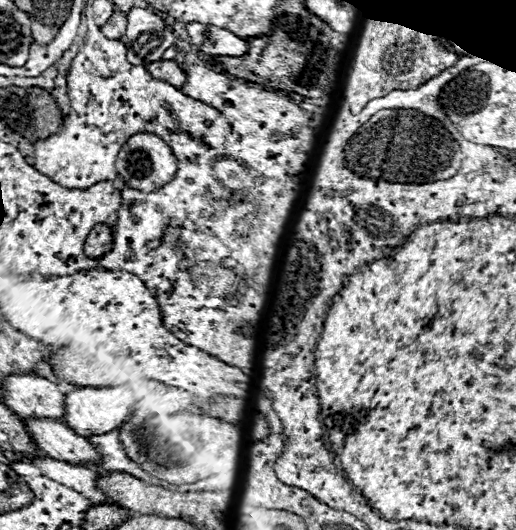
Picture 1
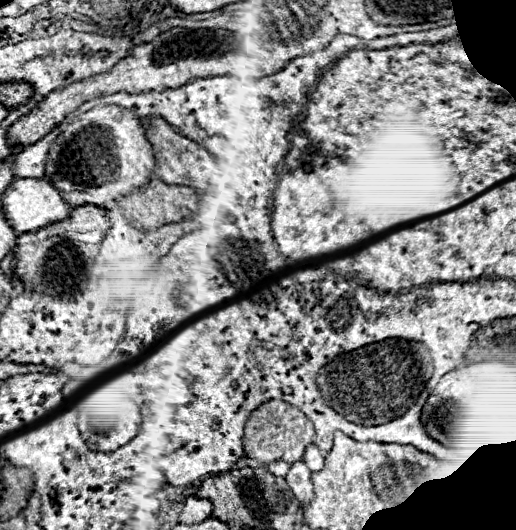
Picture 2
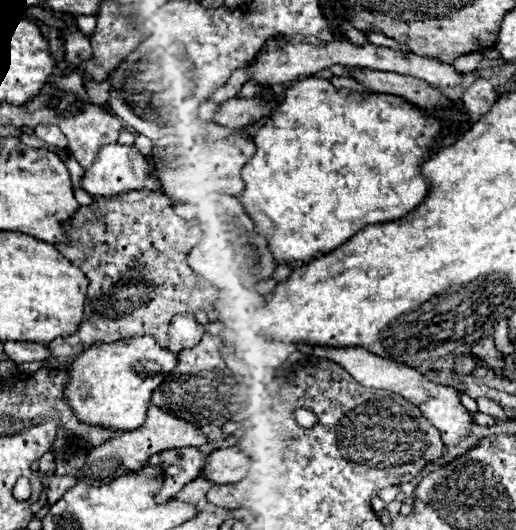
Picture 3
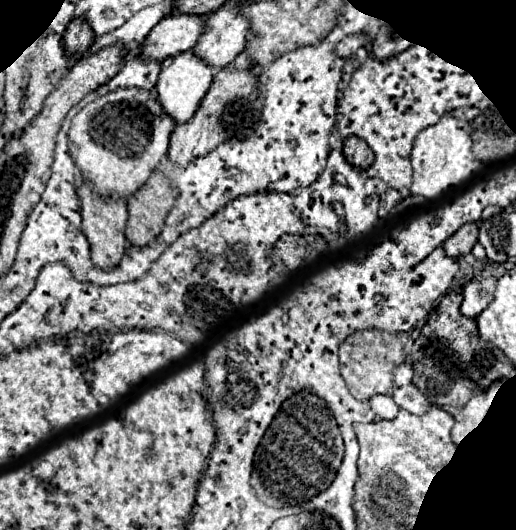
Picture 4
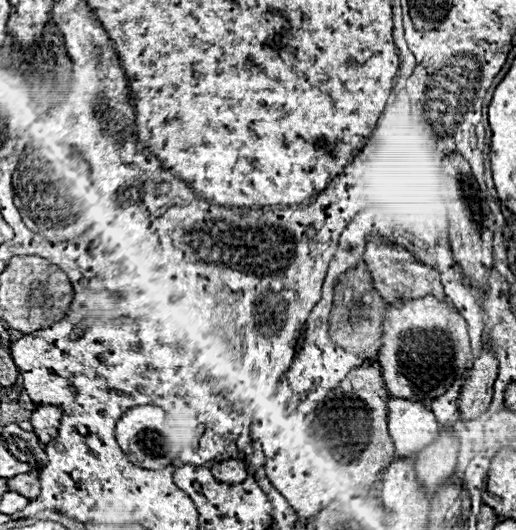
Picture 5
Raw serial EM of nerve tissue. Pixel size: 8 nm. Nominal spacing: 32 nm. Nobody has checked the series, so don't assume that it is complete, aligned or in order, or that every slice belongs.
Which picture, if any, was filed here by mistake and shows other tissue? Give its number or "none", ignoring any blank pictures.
3

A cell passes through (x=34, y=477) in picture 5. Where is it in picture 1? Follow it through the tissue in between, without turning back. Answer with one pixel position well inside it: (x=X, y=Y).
(x=116, y=27)

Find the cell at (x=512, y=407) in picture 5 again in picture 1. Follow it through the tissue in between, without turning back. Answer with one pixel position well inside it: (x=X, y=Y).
(x=100, y=518)

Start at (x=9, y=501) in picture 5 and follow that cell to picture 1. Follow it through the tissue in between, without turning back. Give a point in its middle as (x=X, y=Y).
(x=102, y=8)

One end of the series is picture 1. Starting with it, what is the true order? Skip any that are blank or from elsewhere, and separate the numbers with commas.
1, 4, 2, 5

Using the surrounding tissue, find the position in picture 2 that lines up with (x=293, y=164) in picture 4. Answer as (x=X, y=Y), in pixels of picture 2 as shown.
(x=100, y=332)

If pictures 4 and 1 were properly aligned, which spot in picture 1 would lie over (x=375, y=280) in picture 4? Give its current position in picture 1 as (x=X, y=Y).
(x=255, y=145)

